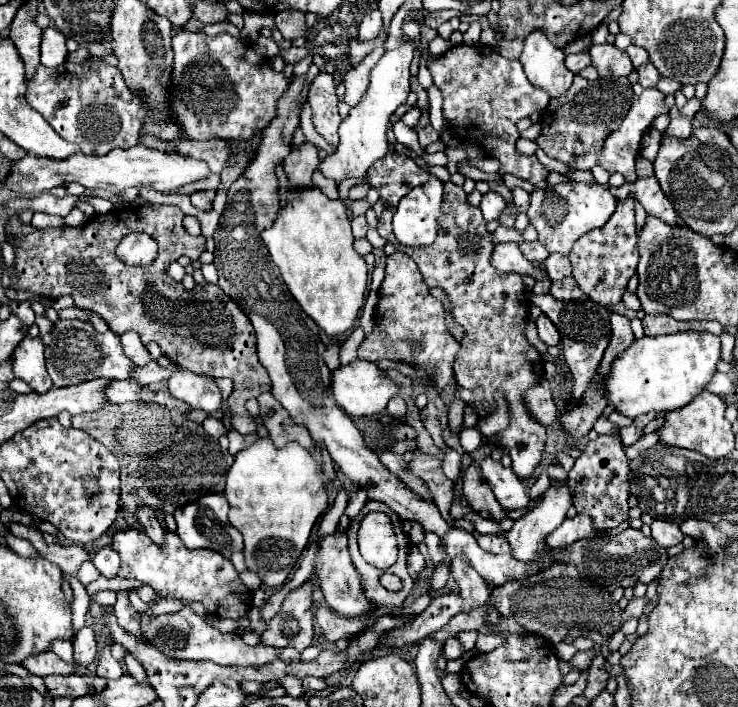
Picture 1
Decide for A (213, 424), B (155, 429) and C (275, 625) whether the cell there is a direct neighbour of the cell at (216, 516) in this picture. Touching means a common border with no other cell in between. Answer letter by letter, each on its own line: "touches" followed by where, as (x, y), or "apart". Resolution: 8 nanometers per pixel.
A: apart
B: touches (196, 499)
C: apart

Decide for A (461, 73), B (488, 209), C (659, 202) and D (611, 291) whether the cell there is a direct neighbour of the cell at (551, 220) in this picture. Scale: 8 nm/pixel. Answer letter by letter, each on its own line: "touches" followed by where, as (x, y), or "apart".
A: touches (540, 188)
B: apart
C: touches (613, 194)
D: touches (593, 229)

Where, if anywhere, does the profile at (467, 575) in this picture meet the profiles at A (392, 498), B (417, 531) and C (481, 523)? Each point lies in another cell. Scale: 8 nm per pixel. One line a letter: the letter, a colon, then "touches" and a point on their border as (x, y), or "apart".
A: touches (472, 567)
B: apart
C: apart

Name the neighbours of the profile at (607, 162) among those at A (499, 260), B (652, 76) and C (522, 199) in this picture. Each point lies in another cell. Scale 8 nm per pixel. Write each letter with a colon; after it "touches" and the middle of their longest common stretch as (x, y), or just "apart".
A: apart
B: touches (645, 87)
C: apart

